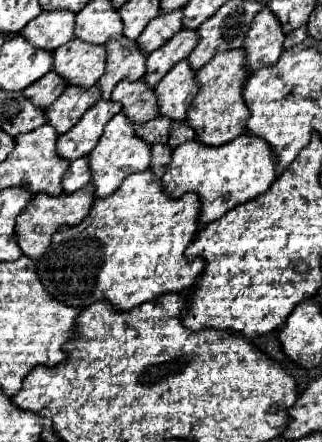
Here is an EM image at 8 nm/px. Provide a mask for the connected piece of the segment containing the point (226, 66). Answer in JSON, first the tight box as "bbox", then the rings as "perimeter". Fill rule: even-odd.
{"bbox":[189,48,249,146],"perimeter":[[[233,48],[229,52],[219,52],[213,60],[197,72],[201,84],[199,94],[189,106],[189,126],[195,130],[197,138],[209,146],[221,146],[241,136],[247,130],[249,106],[243,100],[243,84],[249,72],[245,72],[245,48]]]}

